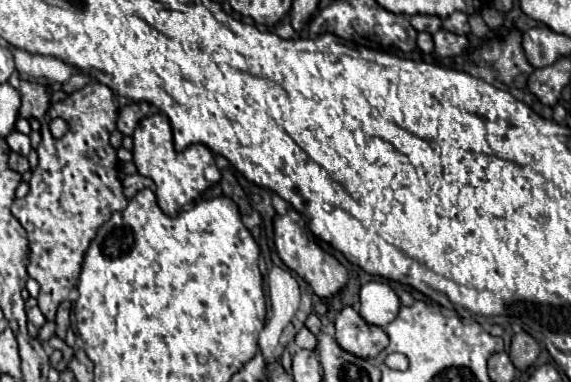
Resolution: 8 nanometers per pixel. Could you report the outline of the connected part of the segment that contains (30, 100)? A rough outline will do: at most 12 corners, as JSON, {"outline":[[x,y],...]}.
{"outline":[[21,81],[19,117],[43,119],[49,93],[43,85]]}

